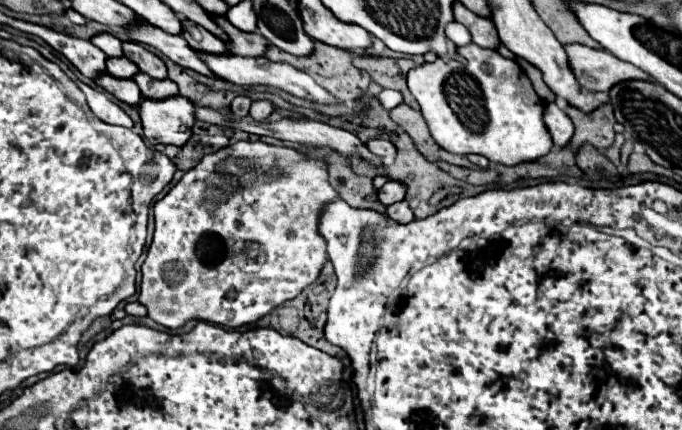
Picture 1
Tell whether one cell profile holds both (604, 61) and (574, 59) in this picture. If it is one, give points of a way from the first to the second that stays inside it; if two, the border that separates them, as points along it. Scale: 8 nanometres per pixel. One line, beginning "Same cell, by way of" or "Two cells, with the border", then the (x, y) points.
Same cell, by way of (589, 62)

